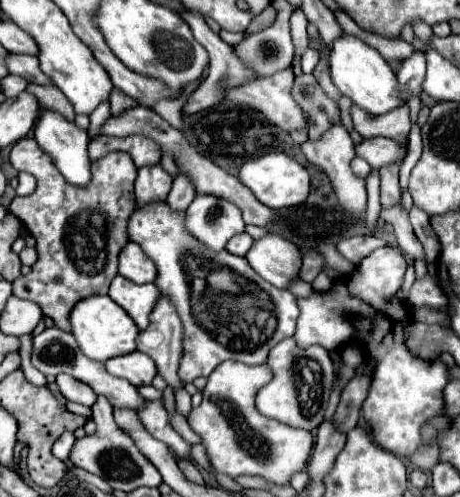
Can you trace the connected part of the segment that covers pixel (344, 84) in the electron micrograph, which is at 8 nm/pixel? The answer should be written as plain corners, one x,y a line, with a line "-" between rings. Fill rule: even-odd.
342,34
332,42
332,54
330,54
330,74
336,88
348,96
356,106
362,106
370,114
384,114
396,106
400,106
398,98
398,82
396,74
392,72
390,64
366,42
362,42
358,36

